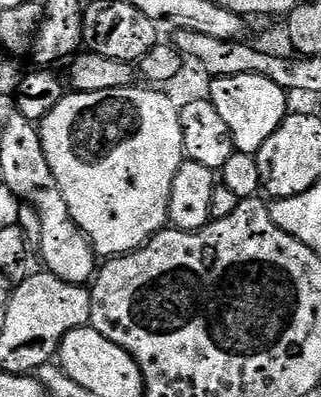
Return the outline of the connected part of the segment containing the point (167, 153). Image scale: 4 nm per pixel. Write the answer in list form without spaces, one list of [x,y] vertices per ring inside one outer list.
[[[132,85],[129,87],[122,87],[121,89],[101,89],[101,93],[81,93],[80,91],[74,93],[64,94],[63,100],[57,105],[57,109],[53,109],[53,113],[49,113],[41,121],[39,127],[39,135],[43,139],[43,152],[49,161],[49,169],[53,169],[53,177],[57,181],[57,185],[61,189],[61,193],[65,197],[65,205],[69,205],[69,213],[73,217],[73,221],[77,221],[79,228],[87,235],[87,239],[91,242],[91,246],[95,248],[95,254],[99,257],[114,257],[116,255],[127,255],[131,251],[135,251],[138,247],[144,247],[149,240],[154,237],[158,231],[164,230],[169,223],[169,193],[173,193],[173,177],[177,177],[177,169],[185,161],[183,154],[183,138],[181,137],[181,121],[179,120],[179,107],[167,95],[162,95],[162,90],[148,89],[146,86]]]

